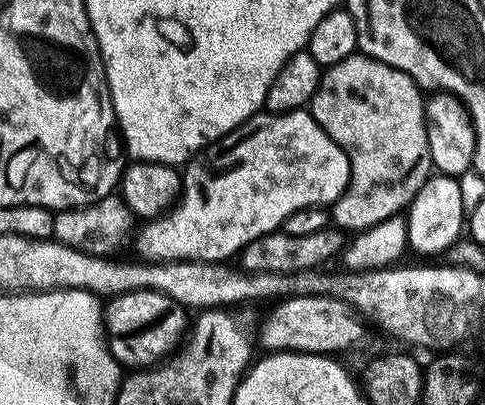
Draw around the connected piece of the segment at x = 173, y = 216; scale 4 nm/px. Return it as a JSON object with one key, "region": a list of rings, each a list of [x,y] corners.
{"region":[[[291,110],[285,114],[270,114],[261,112],[248,118],[238,128],[231,130],[226,136],[222,136],[218,141],[213,142],[203,152],[196,155],[183,167],[182,189],[179,199],[171,211],[161,217],[153,218],[140,230],[140,236],[136,240],[140,248],[139,257],[144,260],[154,262],[222,262],[227,263],[232,257],[239,255],[244,247],[252,242],[257,242],[262,236],[277,233],[283,227],[284,222],[290,216],[290,212],[298,212],[302,208],[311,206],[327,207],[333,202],[337,202],[344,194],[344,189],[350,180],[350,164],[346,152],[323,130],[314,120],[314,116],[307,110]]]}

